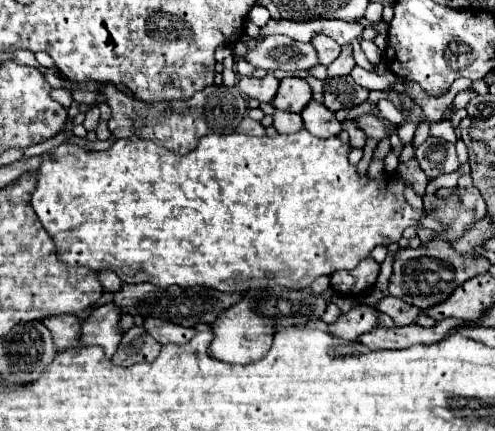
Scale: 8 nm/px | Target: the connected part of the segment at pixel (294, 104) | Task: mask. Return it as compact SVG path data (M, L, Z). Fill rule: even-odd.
M285 77L279 83L279 91L275 95L275 99L271 101L271 105L275 109L283 109L283 111L293 111L293 113L301 113L305 109L305 105L311 101L311 87L305 79L301 77Z

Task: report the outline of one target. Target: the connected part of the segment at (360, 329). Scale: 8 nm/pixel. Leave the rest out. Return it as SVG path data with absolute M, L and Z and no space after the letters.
M357 305L353 307L349 313L343 313L335 323L329 325L329 333L347 339L347 341L355 341L359 339L363 333L369 333L371 329L375 329L379 325L379 309L369 307L369 305Z

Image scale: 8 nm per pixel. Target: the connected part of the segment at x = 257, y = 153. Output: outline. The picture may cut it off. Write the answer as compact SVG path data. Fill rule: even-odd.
M301 129L293 135L277 135L277 137L249 137L241 133L229 133L229 135L205 135L201 137L199 145L189 151L187 155L179 155L173 151L167 151L151 139L141 137L127 137L117 139L109 151L85 151L79 145L73 143L61 143L59 147L51 149L49 153L41 155L41 165L37 169L37 181L35 189L31 193L31 207L37 213L39 221L43 223L49 237L53 237L57 247L57 257L71 265L85 265L93 271L113 269L125 283L137 283L137 281L149 281L153 285L159 285L161 289L169 285L179 287L193 287L193 285L205 285L213 287L217 291L233 293L233 291L247 291L247 289L259 289L259 287L289 287L289 289L305 289L313 283L315 277L321 275L333 275L339 269L353 269L365 255L371 253L375 245L389 245L397 243L403 235L405 227L419 225L419 217L423 215L421 209L411 209L411 205L403 197L405 183L399 175L387 173L379 179L367 179L359 177L355 167L347 161L349 145L345 145L339 137L319 139L311 135L307 129Z

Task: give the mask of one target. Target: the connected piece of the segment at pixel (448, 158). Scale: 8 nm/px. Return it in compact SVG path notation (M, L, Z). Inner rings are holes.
M429 137L427 141L423 141L417 147L415 157L427 177L439 177L459 167L455 145L439 137Z

